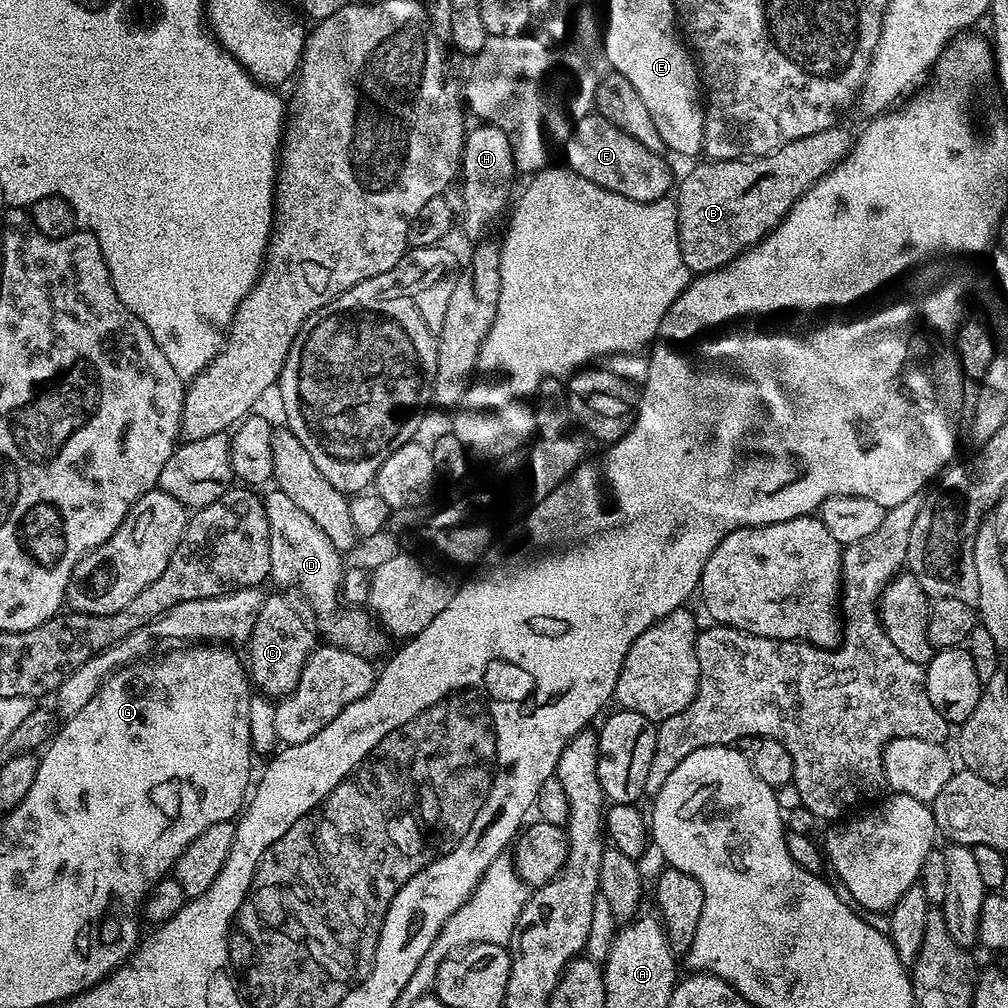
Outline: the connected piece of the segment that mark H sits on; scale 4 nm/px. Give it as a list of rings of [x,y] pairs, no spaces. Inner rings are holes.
[[[480,122],[475,126],[477,128],[469,127],[465,131],[458,173],[460,200],[464,203],[464,232],[472,242],[479,241],[487,233],[484,231],[499,218],[500,211],[509,207],[510,197],[513,195],[512,179],[518,176],[508,135],[493,124]]]

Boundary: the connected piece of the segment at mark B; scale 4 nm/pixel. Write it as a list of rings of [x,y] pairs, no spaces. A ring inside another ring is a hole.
[[[844,126],[827,128],[818,134],[786,142],[786,146],[765,156],[754,156],[747,160],[705,159],[704,164],[690,169],[681,180],[679,177],[674,192],[678,214],[678,250],[682,250],[682,262],[686,262],[689,273],[713,272],[770,234],[770,230],[778,227],[794,202],[798,202],[798,198],[810,186],[814,186],[818,178],[825,176],[833,166],[846,158],[853,139],[853,133],[848,133]]]

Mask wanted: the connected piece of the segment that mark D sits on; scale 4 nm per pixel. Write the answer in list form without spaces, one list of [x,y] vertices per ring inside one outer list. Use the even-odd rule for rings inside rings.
[[[272,486],[268,490],[268,493],[263,493],[262,499],[264,516],[268,520],[271,583],[276,583],[280,590],[297,588],[308,599],[316,615],[315,631],[321,637],[324,635],[331,647],[345,648],[369,658],[383,657],[389,651],[390,640],[376,623],[371,611],[342,603],[340,582],[344,578],[345,565],[340,564],[341,551],[334,547],[330,538],[326,538],[326,534],[322,534],[322,530],[318,530],[318,526],[303,510],[298,510],[298,505],[288,495],[282,494],[280,488]]]

